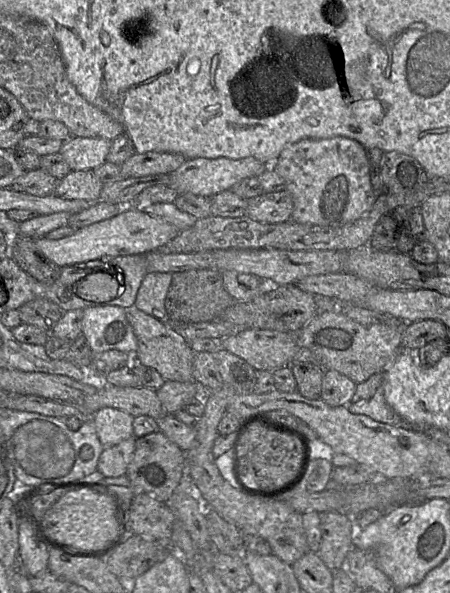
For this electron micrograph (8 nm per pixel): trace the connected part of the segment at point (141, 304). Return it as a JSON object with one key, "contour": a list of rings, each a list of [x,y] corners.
{"contour":[[[147,273],[139,287],[133,306],[163,323],[171,322],[165,309],[165,299],[172,278],[172,273]]]}

